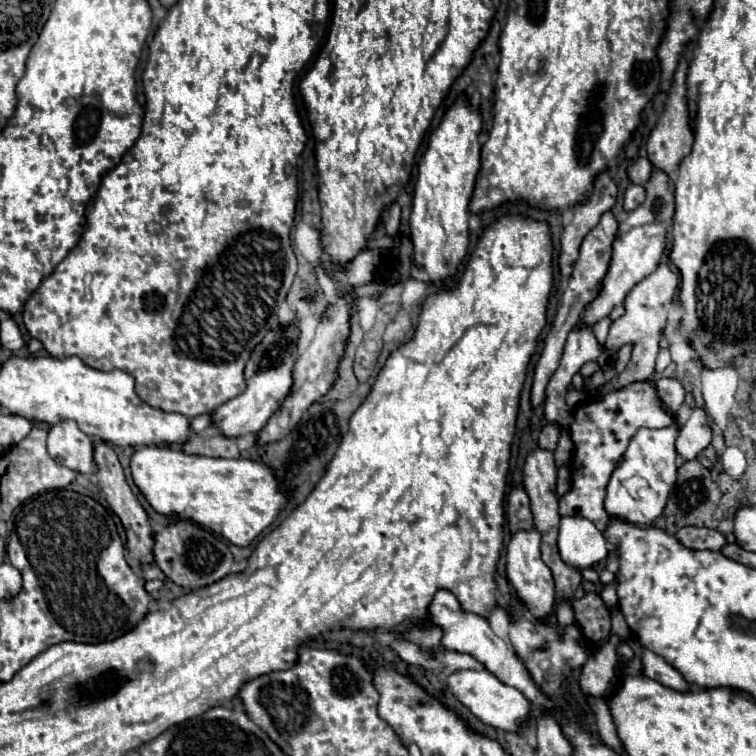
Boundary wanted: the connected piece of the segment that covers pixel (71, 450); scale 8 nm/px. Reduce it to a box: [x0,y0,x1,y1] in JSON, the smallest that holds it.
[48,420,96,474]

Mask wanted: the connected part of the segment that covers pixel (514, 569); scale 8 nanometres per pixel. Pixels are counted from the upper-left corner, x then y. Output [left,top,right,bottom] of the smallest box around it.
[506,530,554,618]

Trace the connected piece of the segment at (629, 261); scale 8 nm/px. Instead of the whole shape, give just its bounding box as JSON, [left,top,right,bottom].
[580,168,674,326]

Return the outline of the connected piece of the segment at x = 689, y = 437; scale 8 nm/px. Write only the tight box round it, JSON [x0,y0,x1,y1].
[676,408,712,460]

